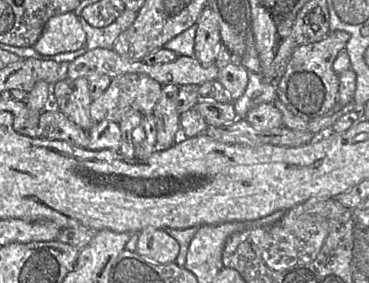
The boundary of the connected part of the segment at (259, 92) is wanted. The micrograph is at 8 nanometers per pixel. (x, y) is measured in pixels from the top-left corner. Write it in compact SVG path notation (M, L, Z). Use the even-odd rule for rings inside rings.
M249 71L248 85L244 94L233 102L238 118L244 119L247 113L263 103L273 103L275 90L271 83L264 81L260 74Z

